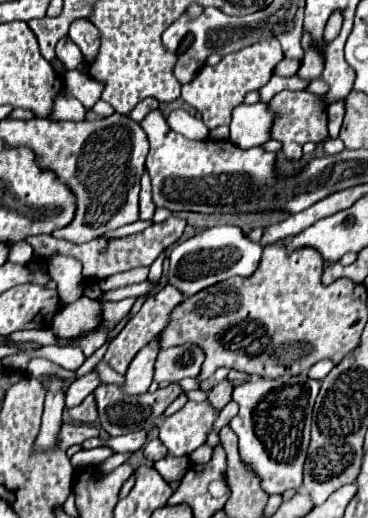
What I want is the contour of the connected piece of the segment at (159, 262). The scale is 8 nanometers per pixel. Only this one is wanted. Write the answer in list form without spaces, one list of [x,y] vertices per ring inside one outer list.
[[[163,251],[159,257],[151,264],[149,267],[148,280],[159,281],[163,273],[163,261],[165,259],[166,253]]]

